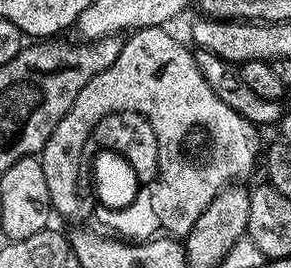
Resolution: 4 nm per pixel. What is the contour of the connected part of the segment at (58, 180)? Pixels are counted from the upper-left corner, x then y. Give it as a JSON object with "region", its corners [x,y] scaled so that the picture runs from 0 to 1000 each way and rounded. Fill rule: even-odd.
{"region":[[[474,104],[457,112],[423,149],[412,205],[399,205],[399,235],[371,250],[371,265],[344,265],[275,354],[247,384],[234,429],[206,444],[192,489],[165,519],[165,534],[141,563],[144,619],[151,623],[151,668],[165,668],[165,728],[172,761],[199,750],[213,765],[213,720],[265,724],[282,698],[282,653],[275,631],[275,590],[282,537],[292,530],[299,481],[309,481],[302,526],[316,534],[323,571],[357,563],[378,578],[399,578],[419,593],[433,616],[474,616],[474,660],[460,668],[471,713],[488,701],[519,701],[526,784],[536,787],[553,851],[567,858],[588,888],[636,892],[646,862],[660,862],[660,832],[701,802],[701,772],[742,743],[742,728],[759,705],[773,705],[794,683],[856,679],[856,660],[869,653],[873,627],[890,627],[893,590],[907,571],[907,537],[890,470],[866,463],[838,429],[811,429],[729,325],[715,325],[715,295],[687,280],[687,250],[667,220],[667,198],[639,187],[591,127],[581,104]],[[584,362],[584,489],[543,489],[529,481],[536,437],[515,437],[522,422],[536,429],[570,429],[564,422],[564,384],[577,384]]]}

